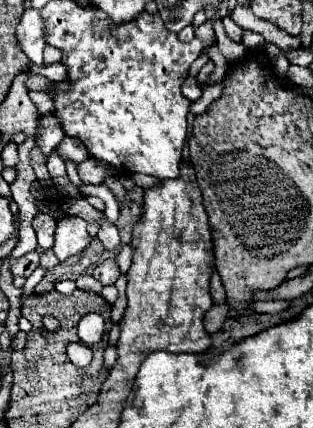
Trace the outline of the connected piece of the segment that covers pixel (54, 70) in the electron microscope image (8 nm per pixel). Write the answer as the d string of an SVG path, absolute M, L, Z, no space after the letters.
M54 63L54 65L44 65L44 67L36 67L32 65L30 69L34 75L44 75L48 81L64 81L66 79L66 67L62 63Z

